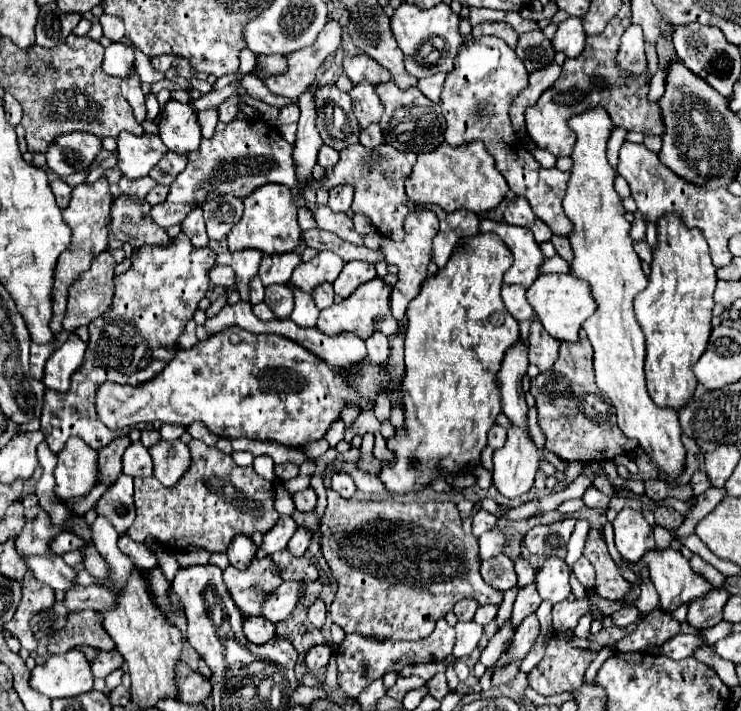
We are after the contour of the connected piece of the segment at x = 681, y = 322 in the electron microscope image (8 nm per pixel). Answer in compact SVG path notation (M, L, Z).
M664 213L656 221L656 247L648 287L636 297L636 319L646 337L646 383L658 407L680 409L692 399L696 377L692 365L706 349L712 325L716 269L700 229L690 229L678 213Z

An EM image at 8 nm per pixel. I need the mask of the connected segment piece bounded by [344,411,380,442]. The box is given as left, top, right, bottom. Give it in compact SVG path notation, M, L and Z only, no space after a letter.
M364 411L358 415L356 423L346 428L344 439L351 442L355 435L364 435L364 433L378 433L380 431L380 421L376 419L374 411Z

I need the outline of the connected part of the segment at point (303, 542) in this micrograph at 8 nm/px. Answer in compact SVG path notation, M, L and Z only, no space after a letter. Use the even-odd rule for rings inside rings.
M296 529L292 539L288 541L288 551L294 557L302 557L310 545L310 531L308 529Z

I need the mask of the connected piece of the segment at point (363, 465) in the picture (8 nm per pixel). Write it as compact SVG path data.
M360 455L358 469L364 471L364 473L370 473L370 475L376 475L378 477L380 471L382 471L382 465L380 465L380 461L374 455Z

